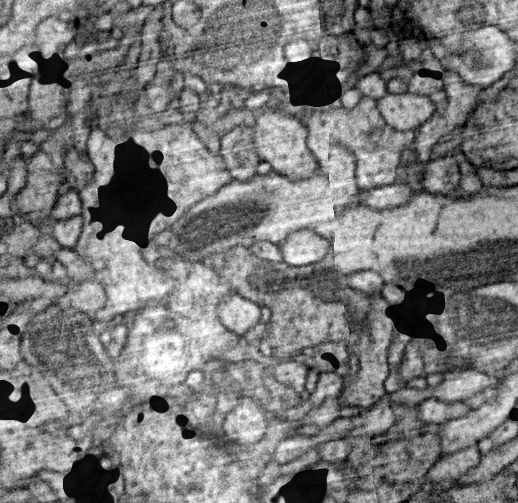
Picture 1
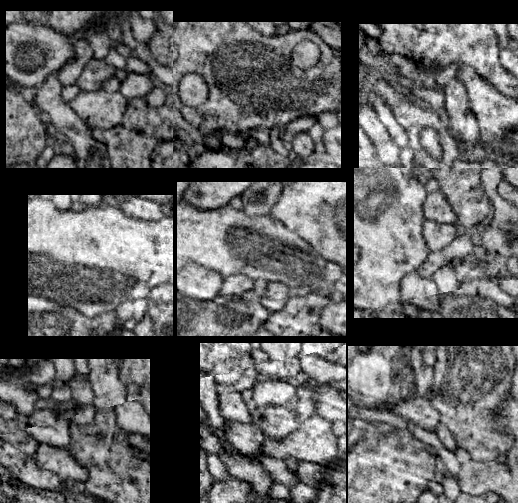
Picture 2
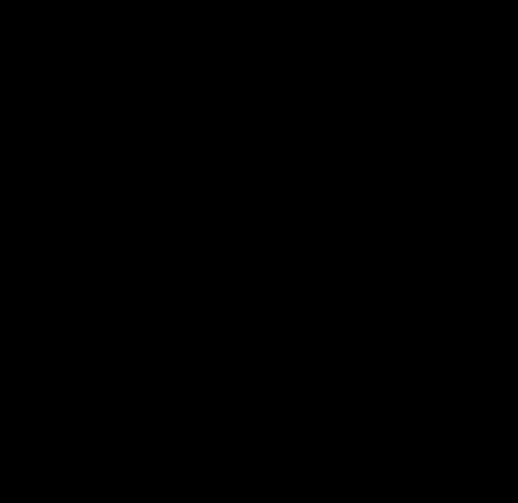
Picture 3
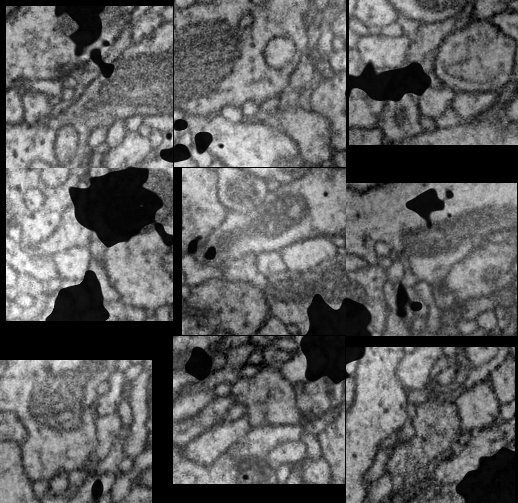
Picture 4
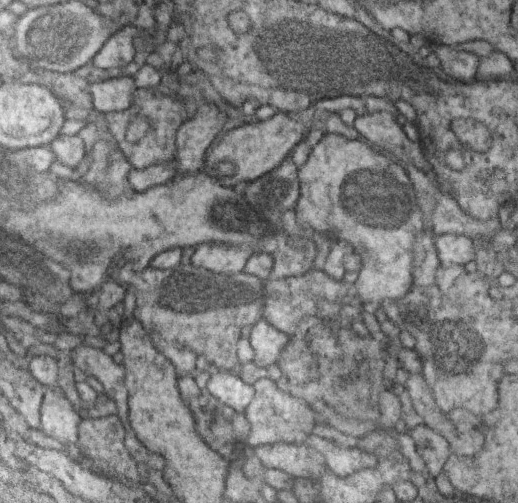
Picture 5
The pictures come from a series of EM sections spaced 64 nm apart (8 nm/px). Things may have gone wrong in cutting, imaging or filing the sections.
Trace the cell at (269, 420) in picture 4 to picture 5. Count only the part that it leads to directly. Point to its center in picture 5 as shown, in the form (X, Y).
(275, 417)

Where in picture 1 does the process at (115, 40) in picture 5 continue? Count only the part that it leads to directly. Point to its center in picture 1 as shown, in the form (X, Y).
(420, 84)

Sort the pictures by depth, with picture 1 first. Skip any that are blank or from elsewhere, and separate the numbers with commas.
1, 2, 4, 5

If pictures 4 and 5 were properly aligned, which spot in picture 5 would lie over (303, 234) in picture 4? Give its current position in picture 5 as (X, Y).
(221, 241)

